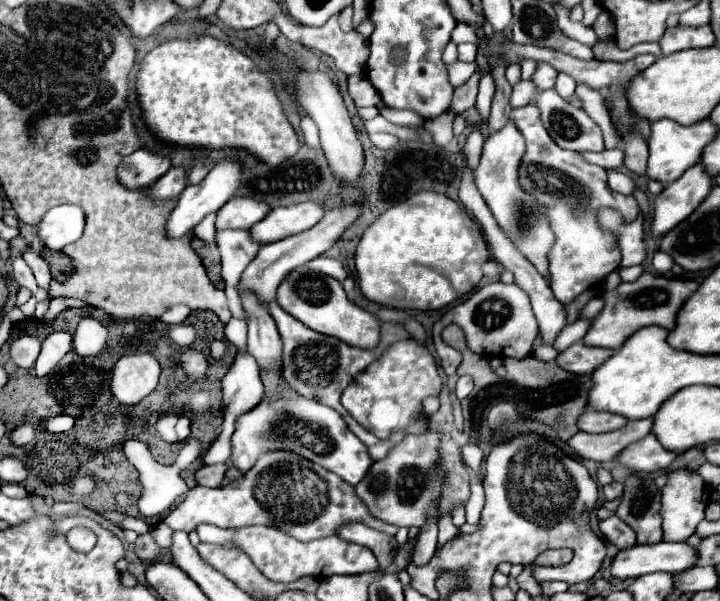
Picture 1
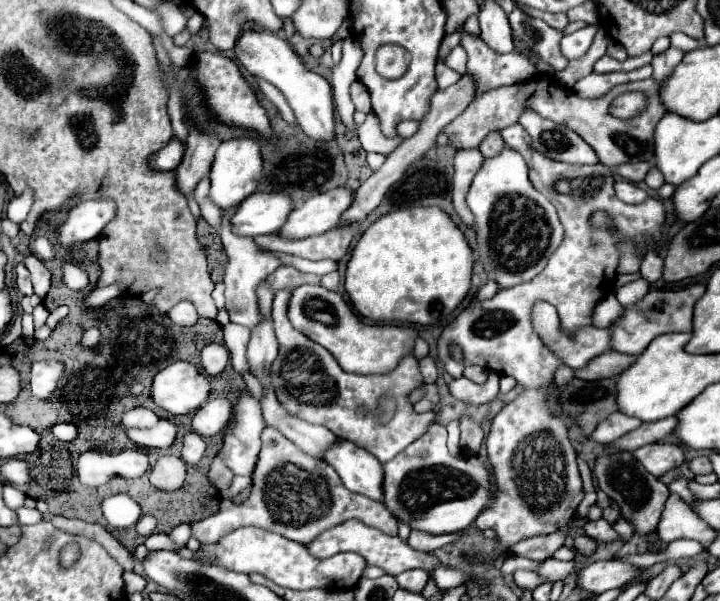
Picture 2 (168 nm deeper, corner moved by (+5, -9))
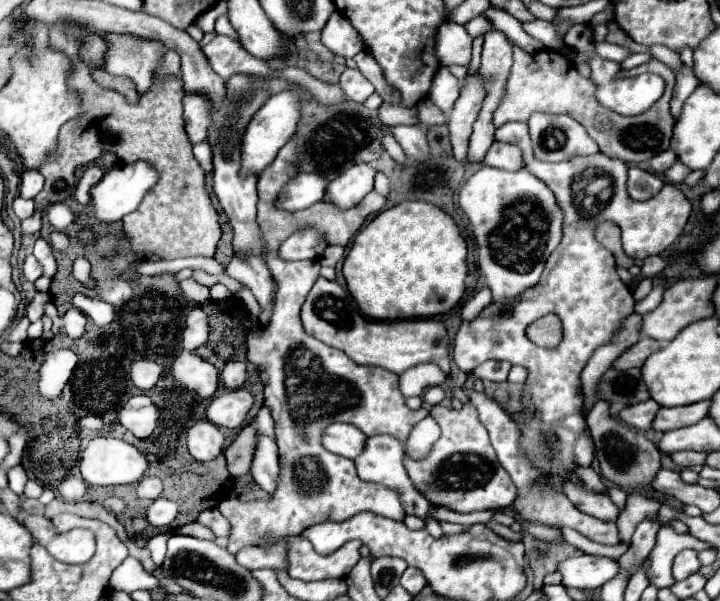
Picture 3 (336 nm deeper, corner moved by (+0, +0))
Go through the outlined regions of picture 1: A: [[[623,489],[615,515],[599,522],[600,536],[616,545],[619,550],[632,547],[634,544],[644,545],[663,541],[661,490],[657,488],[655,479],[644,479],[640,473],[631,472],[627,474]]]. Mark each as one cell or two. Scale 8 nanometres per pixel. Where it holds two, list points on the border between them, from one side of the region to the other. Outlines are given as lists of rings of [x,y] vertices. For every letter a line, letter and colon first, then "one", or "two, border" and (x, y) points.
A: two, border (615, 515), (617, 514), (633, 530), (637, 543)

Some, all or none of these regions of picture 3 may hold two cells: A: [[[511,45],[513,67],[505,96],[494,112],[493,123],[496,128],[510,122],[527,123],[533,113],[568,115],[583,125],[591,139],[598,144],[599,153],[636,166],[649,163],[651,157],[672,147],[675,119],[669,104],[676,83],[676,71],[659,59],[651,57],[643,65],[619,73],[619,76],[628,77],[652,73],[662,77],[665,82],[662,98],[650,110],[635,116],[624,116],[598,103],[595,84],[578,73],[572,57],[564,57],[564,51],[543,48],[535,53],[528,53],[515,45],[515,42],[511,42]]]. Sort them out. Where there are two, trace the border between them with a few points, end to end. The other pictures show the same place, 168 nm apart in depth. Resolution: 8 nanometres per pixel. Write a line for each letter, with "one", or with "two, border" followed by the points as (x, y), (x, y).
A: one

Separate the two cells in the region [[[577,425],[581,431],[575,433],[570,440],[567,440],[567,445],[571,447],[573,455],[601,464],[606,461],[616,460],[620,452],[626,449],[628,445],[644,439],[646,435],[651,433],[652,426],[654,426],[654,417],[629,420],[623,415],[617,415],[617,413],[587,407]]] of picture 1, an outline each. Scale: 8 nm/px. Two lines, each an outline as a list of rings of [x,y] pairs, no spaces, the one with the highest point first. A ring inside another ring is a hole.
[[[587,409],[582,413],[581,418],[578,420],[578,427],[585,433],[609,433],[616,431],[621,427],[628,424],[629,419],[617,413],[610,413],[606,410]]]
[[[654,417],[647,419],[629,420],[625,427],[609,433],[585,433],[579,431],[567,440],[572,453],[578,458],[592,460],[601,464],[617,459],[621,451],[628,445],[640,441],[651,433]]]

